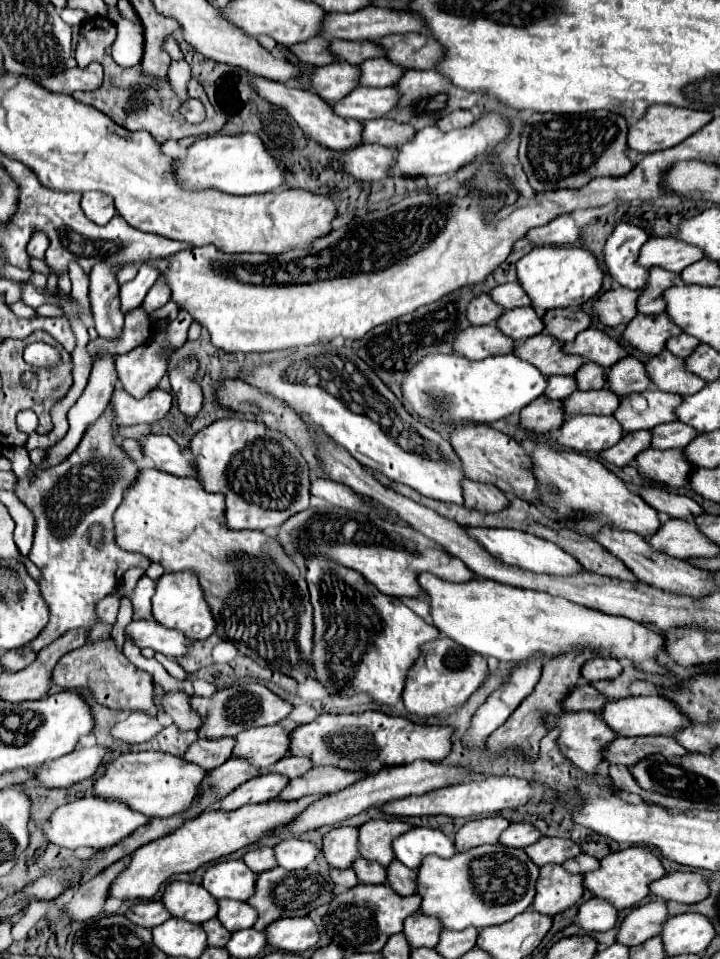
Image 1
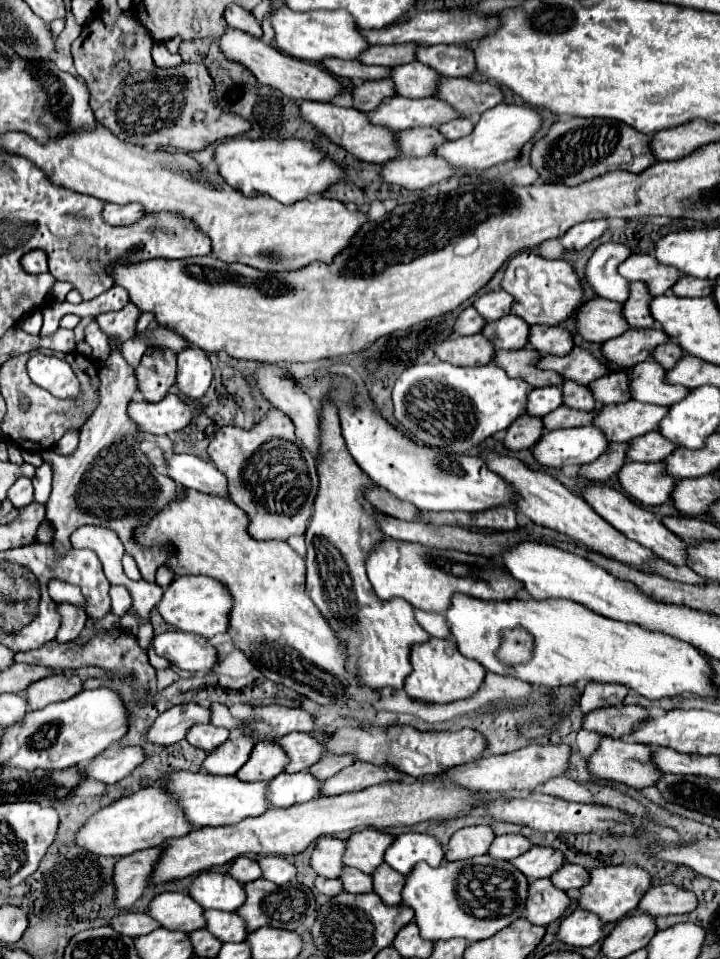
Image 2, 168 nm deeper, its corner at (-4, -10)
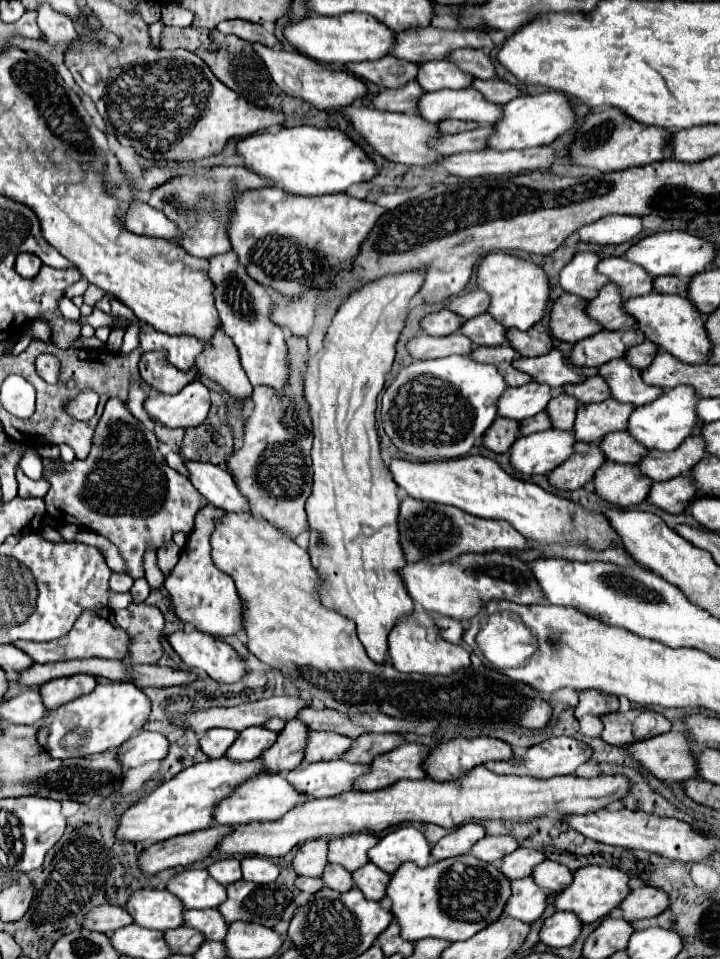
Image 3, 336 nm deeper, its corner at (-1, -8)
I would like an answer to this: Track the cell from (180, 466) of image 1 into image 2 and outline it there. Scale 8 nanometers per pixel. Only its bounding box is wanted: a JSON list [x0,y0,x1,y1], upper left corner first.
[166,454,226,496]

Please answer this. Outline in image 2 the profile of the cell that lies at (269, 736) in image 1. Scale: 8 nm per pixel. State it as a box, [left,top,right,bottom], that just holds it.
[274,732,324,772]

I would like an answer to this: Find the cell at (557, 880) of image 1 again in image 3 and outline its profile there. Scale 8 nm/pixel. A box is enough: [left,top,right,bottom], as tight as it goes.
[505,878,547,924]

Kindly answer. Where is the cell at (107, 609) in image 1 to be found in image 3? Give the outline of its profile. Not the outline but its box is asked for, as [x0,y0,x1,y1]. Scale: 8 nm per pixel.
[41,674,97,710]

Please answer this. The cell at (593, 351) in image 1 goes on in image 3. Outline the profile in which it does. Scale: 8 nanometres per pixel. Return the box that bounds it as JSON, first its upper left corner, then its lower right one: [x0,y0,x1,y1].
[513,350,583,388]

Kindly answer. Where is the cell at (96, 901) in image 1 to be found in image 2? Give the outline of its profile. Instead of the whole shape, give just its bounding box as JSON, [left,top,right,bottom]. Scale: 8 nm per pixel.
[114,848,160,910]

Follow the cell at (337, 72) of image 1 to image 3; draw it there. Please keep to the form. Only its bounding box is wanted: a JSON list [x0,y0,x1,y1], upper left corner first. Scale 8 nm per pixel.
[373,80,425,112]

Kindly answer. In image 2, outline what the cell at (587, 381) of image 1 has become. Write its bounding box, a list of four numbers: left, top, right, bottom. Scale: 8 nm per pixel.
[562,380,596,412]

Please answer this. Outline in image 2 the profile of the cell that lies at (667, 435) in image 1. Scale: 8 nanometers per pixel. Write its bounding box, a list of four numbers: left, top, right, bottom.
[630,432,678,462]

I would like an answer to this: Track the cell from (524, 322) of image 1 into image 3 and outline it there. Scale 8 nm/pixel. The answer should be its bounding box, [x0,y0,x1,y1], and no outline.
[459,314,507,346]

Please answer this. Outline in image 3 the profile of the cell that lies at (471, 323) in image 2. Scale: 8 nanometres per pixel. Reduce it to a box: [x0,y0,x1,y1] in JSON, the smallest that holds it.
[421,310,461,336]

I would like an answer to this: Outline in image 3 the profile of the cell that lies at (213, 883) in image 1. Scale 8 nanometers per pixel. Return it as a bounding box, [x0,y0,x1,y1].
[167,870,225,908]

